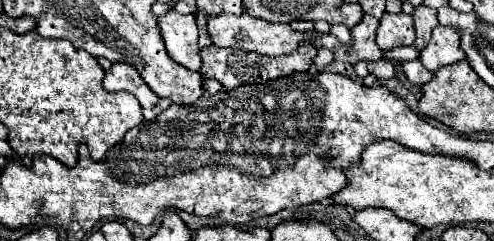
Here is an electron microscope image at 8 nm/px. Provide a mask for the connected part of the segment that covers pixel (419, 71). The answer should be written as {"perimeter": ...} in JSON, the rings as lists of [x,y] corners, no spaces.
{"perimeter":[[[418,58],[410,60],[410,62],[402,62],[402,70],[404,70],[408,82],[416,84],[416,86],[422,86],[432,78],[432,72],[428,72]]]}

